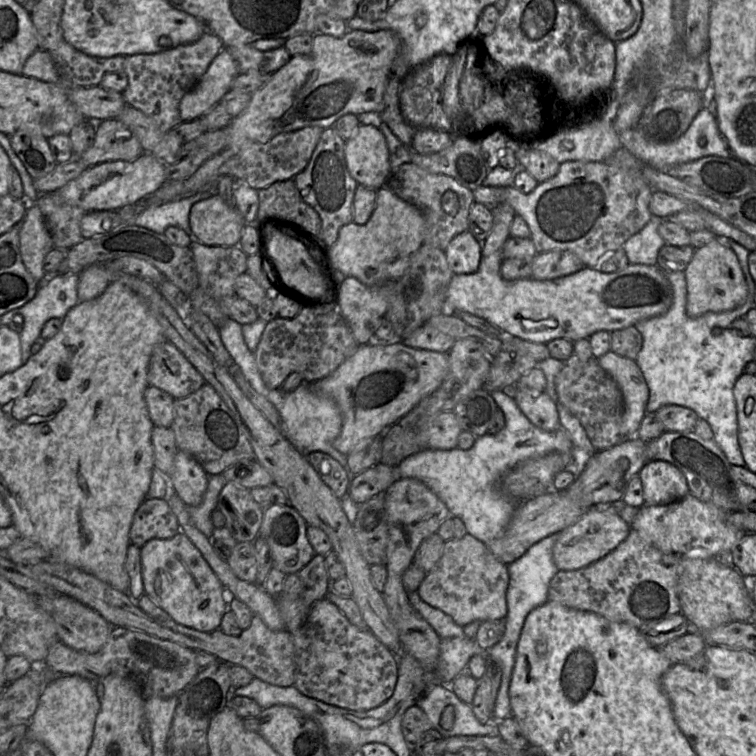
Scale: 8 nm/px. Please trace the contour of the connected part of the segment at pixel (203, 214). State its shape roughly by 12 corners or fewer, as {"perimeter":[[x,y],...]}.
{"perimeter":[[218,194],[189,213],[195,239],[238,245],[245,224]]}

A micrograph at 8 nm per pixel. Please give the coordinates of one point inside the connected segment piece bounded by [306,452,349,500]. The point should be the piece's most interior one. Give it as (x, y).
(330, 471)

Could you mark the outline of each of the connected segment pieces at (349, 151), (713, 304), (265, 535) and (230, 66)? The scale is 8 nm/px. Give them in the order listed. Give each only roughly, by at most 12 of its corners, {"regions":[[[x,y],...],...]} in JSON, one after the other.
{"regions":[[[360,124],[346,140],[350,175],[378,190],[392,174],[379,127]],[[719,238],[684,273],[686,314],[733,310],[749,298],[738,258]],[[289,503],[264,509],[258,537],[285,575],[315,552],[308,524]],[[223,47],[181,99],[182,122],[198,119],[231,89],[237,65]]]}

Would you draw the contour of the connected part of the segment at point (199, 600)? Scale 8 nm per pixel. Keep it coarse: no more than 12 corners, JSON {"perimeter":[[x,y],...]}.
{"perimeter":[[187,535],[140,550],[144,594],[218,629],[229,595]]}

